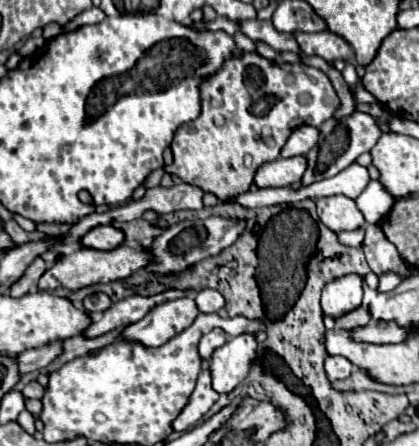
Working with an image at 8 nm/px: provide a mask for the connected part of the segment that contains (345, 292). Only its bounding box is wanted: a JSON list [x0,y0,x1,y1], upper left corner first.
[322,274,362,318]

